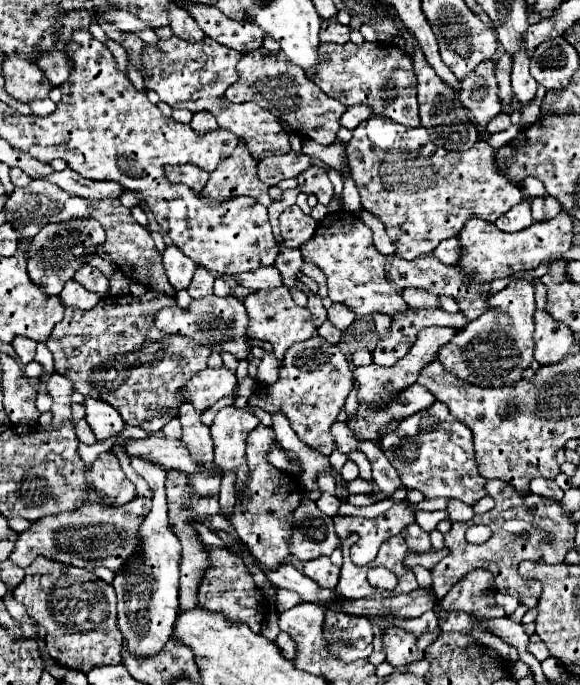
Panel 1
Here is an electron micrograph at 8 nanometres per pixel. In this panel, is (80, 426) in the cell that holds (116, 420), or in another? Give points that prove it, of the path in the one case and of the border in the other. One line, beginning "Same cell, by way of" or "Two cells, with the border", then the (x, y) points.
Two cells, with the border (85, 419), (88, 422), (88, 425), (90, 425), (92, 433), (94, 433), (94, 435), (96, 436), (97, 442)

